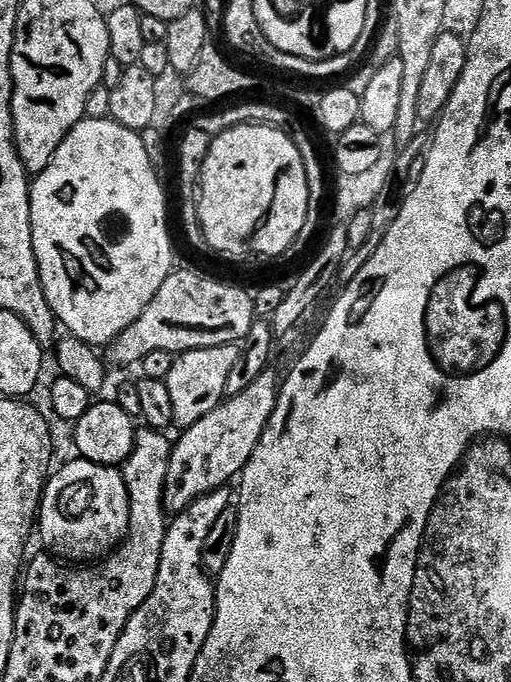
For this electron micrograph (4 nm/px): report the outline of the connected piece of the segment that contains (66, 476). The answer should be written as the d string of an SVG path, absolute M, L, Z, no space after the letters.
M83 458L75 459L69 464L62 465L60 469L57 467L49 475L44 486L44 496L40 500L38 533L44 540L45 549L61 561L96 562L115 552L128 534L130 522L128 491L123 471L119 467L95 464Z

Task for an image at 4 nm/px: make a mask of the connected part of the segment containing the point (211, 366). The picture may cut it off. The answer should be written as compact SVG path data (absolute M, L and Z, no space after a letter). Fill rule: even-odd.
M223 344L213 348L181 352L173 359L166 383L170 390L170 402L174 406L172 423L177 429L194 426L194 422L206 418L210 410L214 410L225 400L226 381L230 378L234 362L238 362L239 353L240 344Z

